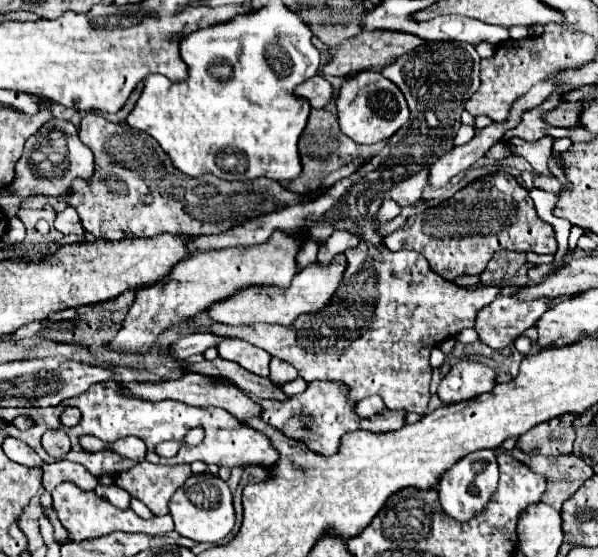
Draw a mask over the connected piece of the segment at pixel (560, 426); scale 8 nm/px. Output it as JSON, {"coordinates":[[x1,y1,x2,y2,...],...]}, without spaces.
{"coordinates":[[561,415,547,423,539,423,539,427,533,427,525,435,517,439,517,449,525,455,545,455,545,457,557,457,557,455,569,455,573,451,575,431,571,429,571,423,577,415]]}

